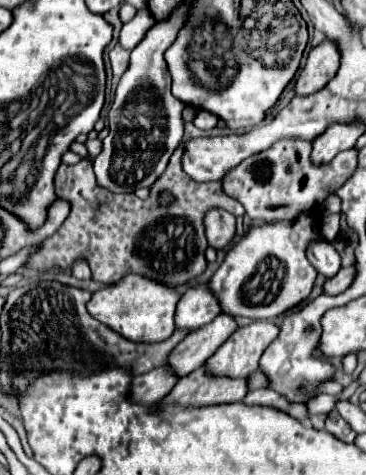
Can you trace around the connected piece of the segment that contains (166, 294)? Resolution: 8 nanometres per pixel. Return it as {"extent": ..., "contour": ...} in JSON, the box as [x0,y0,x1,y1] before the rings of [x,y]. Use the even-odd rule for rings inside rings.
{"extent":[87,274,179,342],"contour":[[[127,274],[127,278],[97,290],[87,302],[87,312],[133,342],[161,342],[175,332],[175,308],[179,298],[171,286],[163,286],[141,274]]]}

